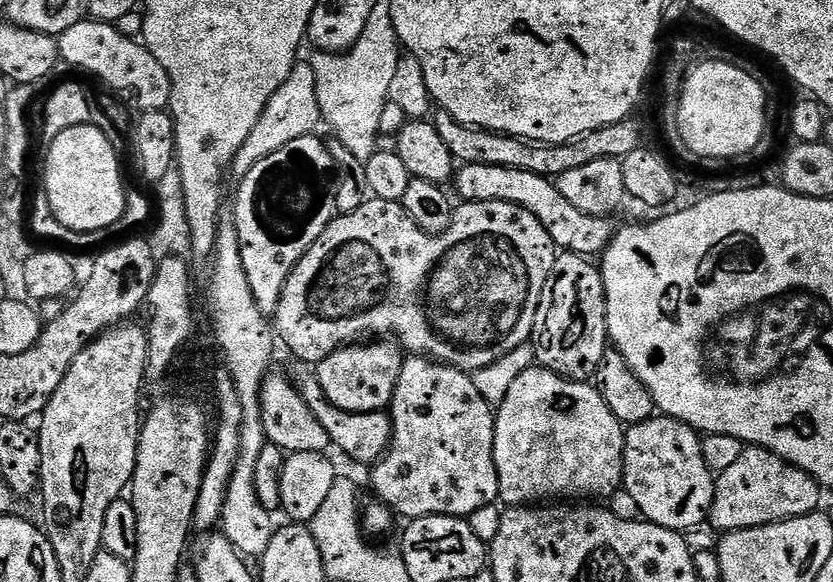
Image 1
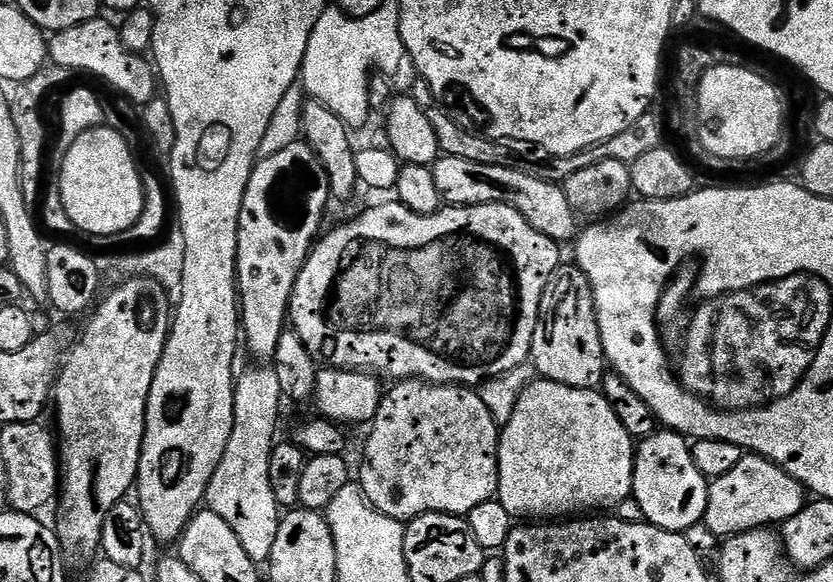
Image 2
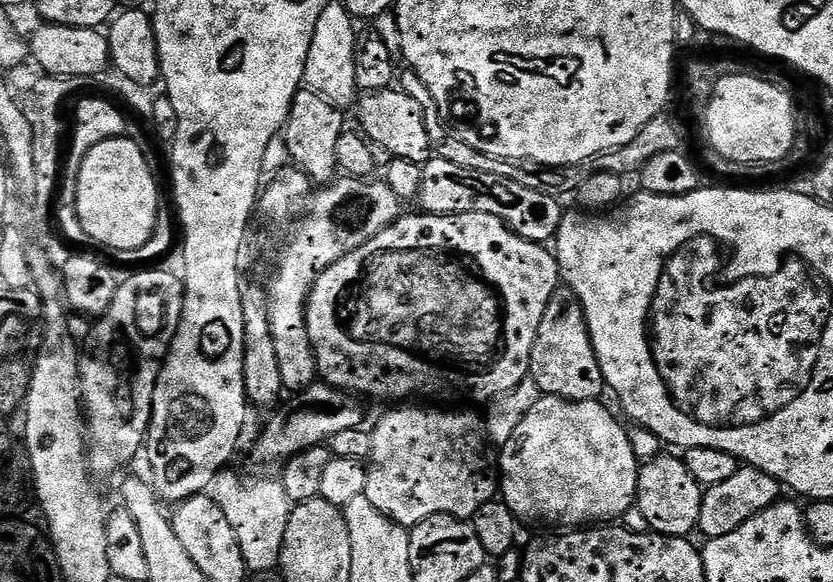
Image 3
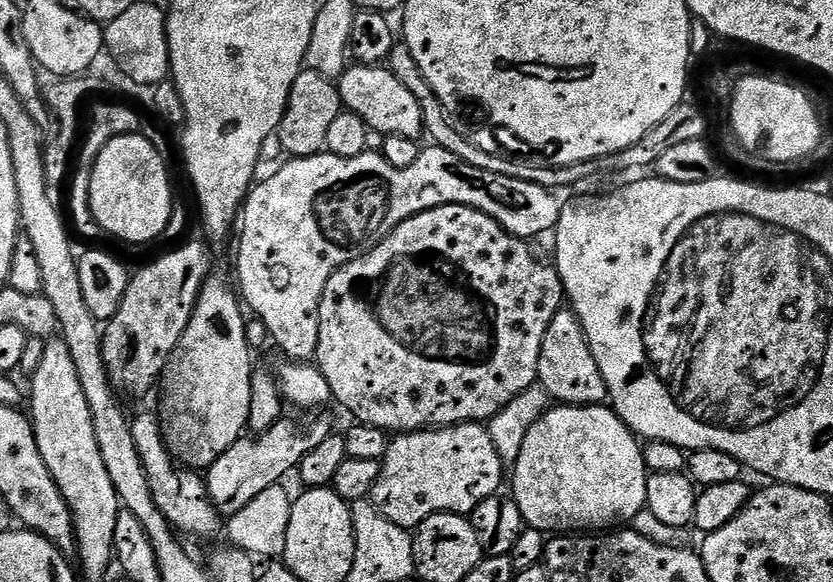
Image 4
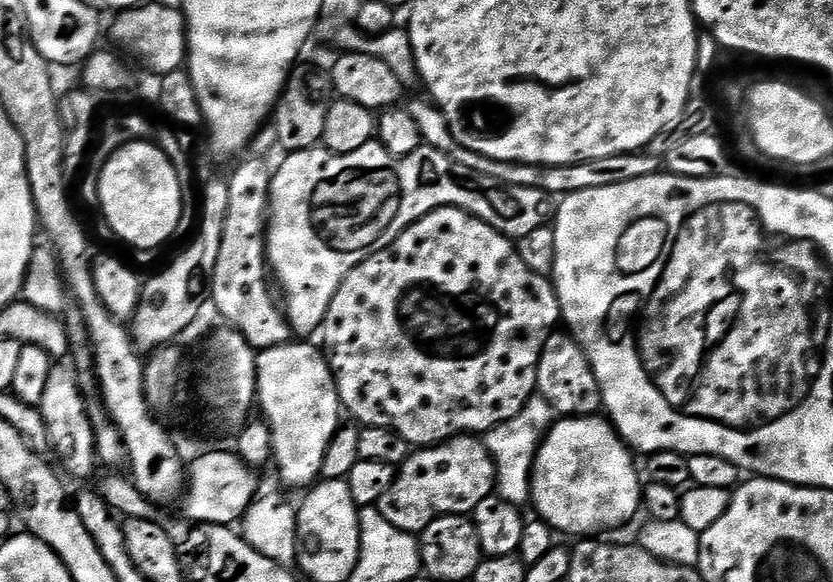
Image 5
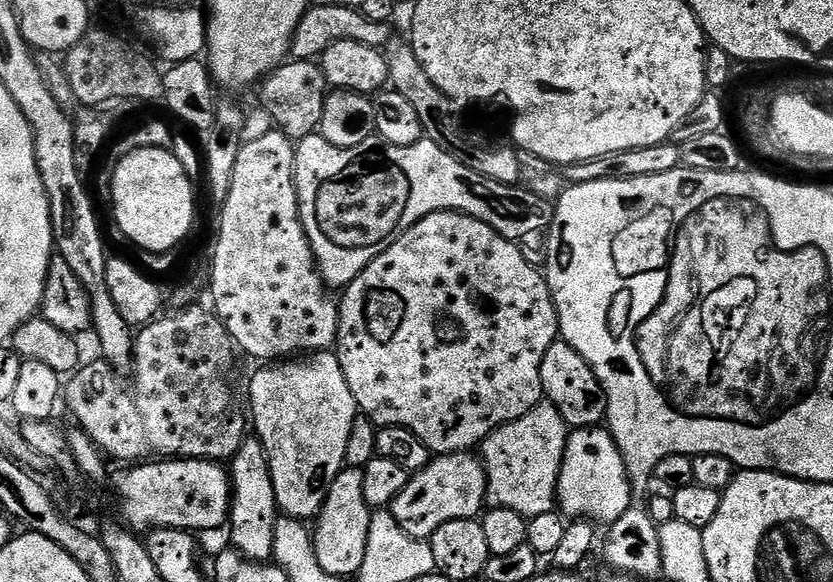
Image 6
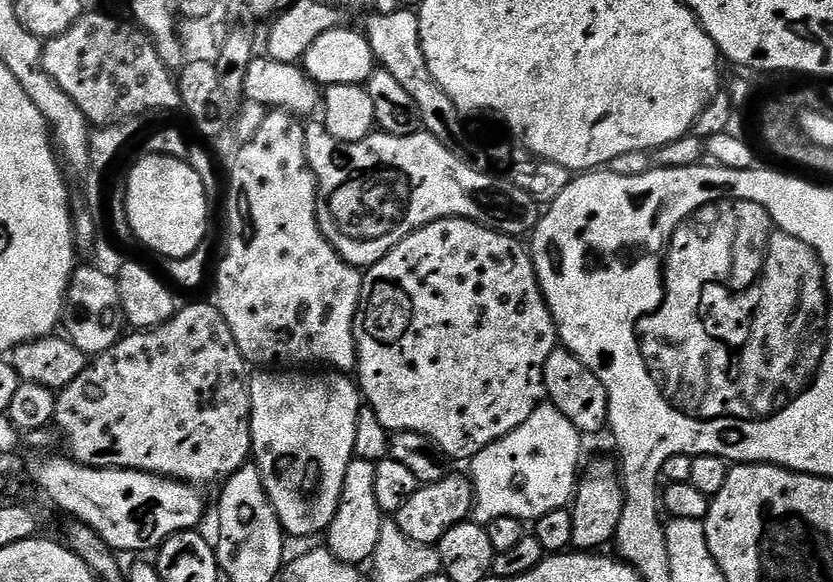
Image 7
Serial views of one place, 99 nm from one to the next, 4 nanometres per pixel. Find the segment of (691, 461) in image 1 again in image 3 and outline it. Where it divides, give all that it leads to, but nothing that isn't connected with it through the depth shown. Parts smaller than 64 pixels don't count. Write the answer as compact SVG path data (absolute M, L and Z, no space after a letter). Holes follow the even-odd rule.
M661 454L647 461L640 469L636 504L639 515L644 516L648 528L661 536L687 537L691 528L695 529L700 523L700 507L704 492L702 486L686 470L683 459L679 455L667 456Z

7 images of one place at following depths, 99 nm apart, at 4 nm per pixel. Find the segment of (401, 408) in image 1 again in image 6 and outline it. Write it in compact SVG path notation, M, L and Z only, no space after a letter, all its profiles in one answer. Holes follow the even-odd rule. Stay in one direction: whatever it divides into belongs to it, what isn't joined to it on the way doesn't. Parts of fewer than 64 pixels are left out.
M455 452L449 456L436 456L429 459L428 464L420 472L409 475L408 484L394 498L390 506L393 518L406 530L409 540L427 541L438 530L438 526L446 526L446 522L455 520L474 520L485 511L488 499L488 475L484 472L484 465L475 455L466 452Z

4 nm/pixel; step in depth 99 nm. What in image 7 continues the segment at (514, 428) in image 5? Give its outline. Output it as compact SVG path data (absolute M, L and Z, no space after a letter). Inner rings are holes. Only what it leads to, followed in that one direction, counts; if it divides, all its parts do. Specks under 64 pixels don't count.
M547 402L539 404L522 426L472 457L470 479L475 503L488 504L488 520L518 518L525 522L534 522L550 510L568 508L581 475L580 440L581 432L562 410Z

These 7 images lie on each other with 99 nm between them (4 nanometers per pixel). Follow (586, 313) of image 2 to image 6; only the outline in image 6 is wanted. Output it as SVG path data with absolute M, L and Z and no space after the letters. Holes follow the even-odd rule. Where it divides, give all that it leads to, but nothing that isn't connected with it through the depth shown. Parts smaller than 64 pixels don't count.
M557 338L542 358L542 390L544 400L556 407L569 429L594 428L603 425L608 418L608 399L594 374L594 370L564 339Z

